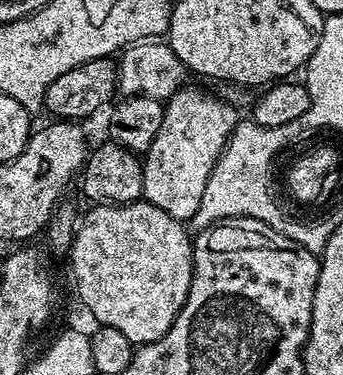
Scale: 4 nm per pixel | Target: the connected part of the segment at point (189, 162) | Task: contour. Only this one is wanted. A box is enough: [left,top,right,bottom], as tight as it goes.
[142,86,236,221]

